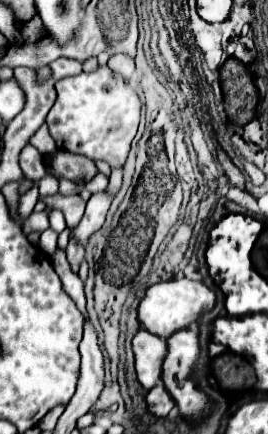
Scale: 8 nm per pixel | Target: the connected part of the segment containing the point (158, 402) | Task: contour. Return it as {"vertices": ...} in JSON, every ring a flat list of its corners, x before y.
{"vertices":[[157,383,145,397,149,413,155,417,165,417,171,409,173,409,173,399,167,393,167,389,163,389,163,383]]}

